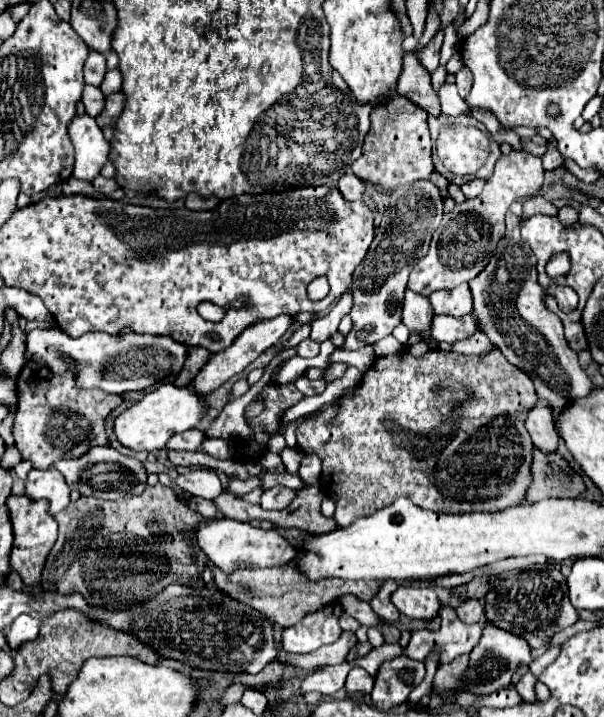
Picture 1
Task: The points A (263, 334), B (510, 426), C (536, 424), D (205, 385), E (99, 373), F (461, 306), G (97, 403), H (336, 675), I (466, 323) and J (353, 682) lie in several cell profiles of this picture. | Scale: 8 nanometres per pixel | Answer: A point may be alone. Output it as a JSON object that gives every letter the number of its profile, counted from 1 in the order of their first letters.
{"A":1,"B":2,"C":3,"D":1,"E":4,"F":5,"G":6,"H":7,"I":8,"J":9}

